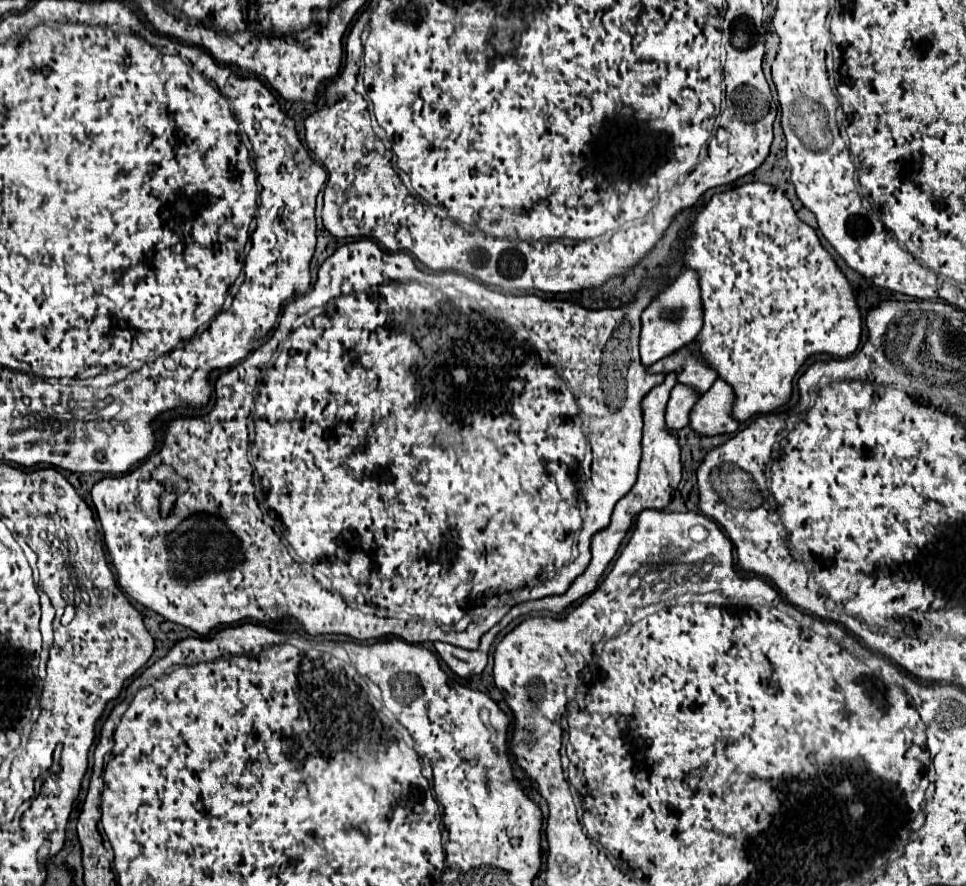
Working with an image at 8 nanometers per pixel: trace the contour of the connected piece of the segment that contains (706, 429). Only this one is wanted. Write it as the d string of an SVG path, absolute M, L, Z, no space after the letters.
M717 379L713 387L697 401L691 411L689 425L701 435L733 433L739 429L739 421L731 417L735 393L727 381Z

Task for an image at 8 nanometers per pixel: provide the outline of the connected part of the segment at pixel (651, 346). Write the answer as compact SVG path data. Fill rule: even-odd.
M685 269L663 293L659 293L651 305L641 315L641 361L643 365L653 365L655 361L671 355L673 351L691 343L697 333L701 331L703 317L701 317L701 293L699 293L699 277L697 271Z

